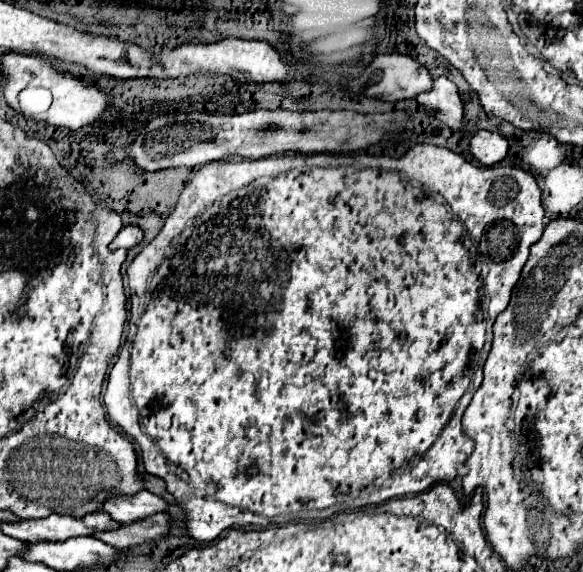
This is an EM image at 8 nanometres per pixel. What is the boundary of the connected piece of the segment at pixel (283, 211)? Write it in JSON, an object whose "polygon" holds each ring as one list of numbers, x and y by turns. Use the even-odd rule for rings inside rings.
{"polygon":[[416,145,400,158,373,156,367,153,362,153,358,157,348,155,345,158,345,154,316,153,316,155,298,155,298,157,272,155,272,157,264,157,256,161,248,159,248,161,208,163,196,173,192,183,182,191,178,205,166,218,160,233,126,269,126,279,130,287,130,303,132,303,131,316,128,317,126,341,118,353,116,363,112,365,108,373,104,403,108,409,110,421,116,427,120,427,124,433,134,437,134,443,138,443,140,447,146,471,166,481,166,487,176,497,178,505,188,511,188,533,190,537,198,541,212,541,224,529,232,529,232,527,242,527,250,523,270,525,274,517,284,513,296,513,304,508,304,505,308,505,310,510,321,510,338,505,340,512,352,511,367,505,375,505,374,503,382,503,392,497,422,493,438,483,448,483,456,477,458,465,462,465,474,449,472,441,464,437,462,433,462,413,468,407,476,389,482,385,480,361,486,361,482,353,484,345,492,343,492,325,498,313,508,307,510,291,514,289,520,277,520,271,528,259,530,247,536,241,540,241,542,231,544,231,544,207,540,201,540,187,530,173,522,169,514,169,514,167,504,167,504,165,492,165,492,167,474,165,466,161,462,155,456,155,446,147],[154,269,156,273,148,287,148,279],[136,407,140,411,140,425,144,433,148,433,148,437,142,433,138,425],[150,437,152,441,156,441,156,447,164,455,150,447]]}

